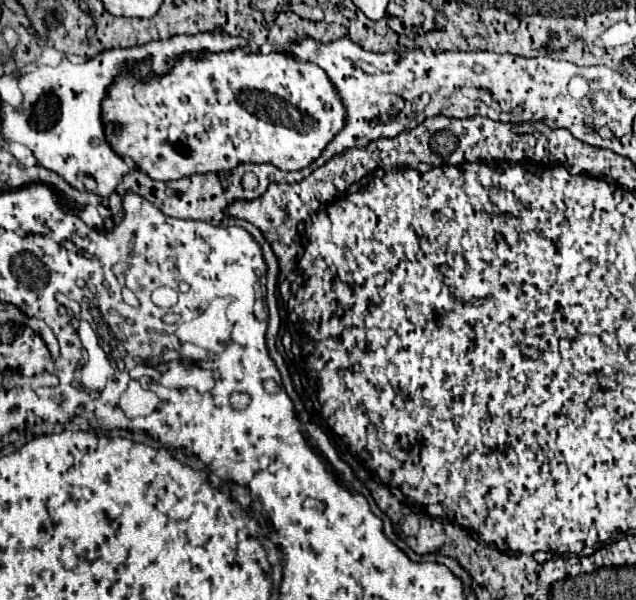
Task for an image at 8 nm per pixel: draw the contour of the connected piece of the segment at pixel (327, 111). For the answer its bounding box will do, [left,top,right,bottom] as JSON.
[102,48,346,180]

